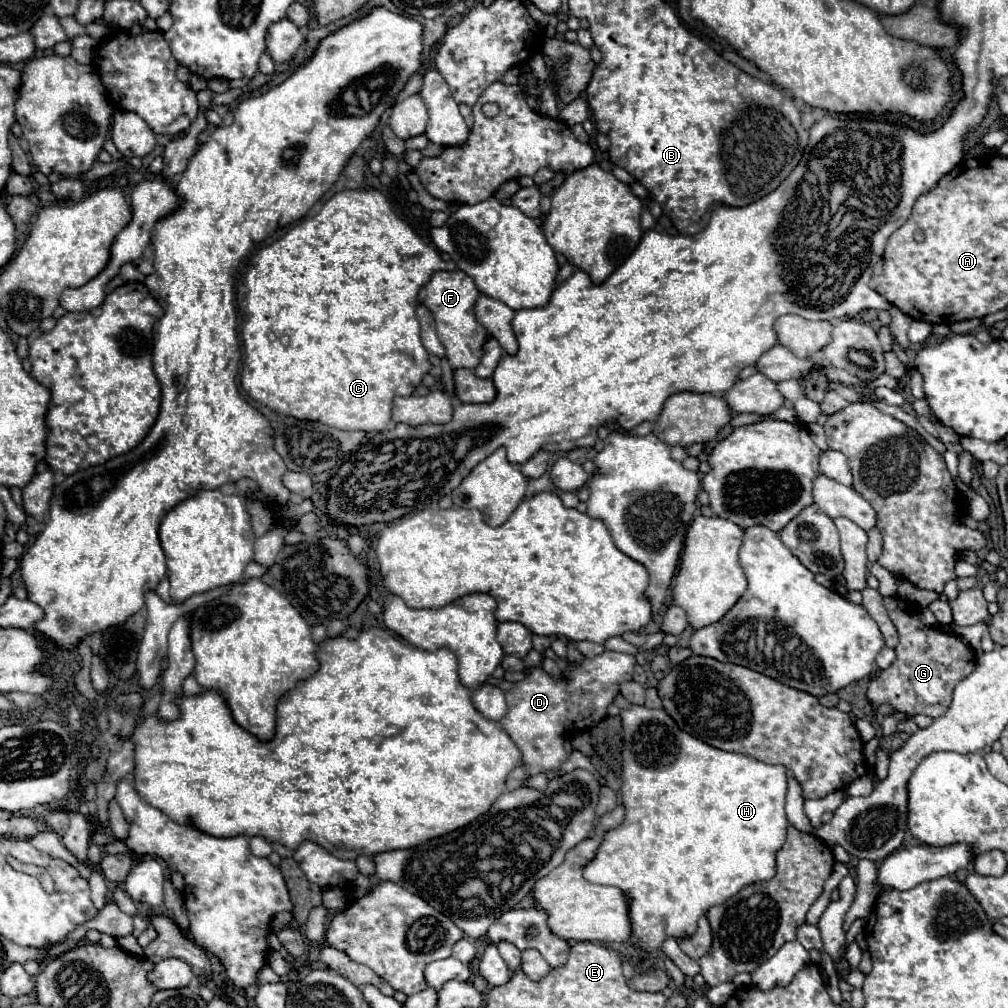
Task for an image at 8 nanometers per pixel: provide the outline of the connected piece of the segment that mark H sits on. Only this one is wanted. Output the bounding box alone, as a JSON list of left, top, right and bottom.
[584,705,788,969]

